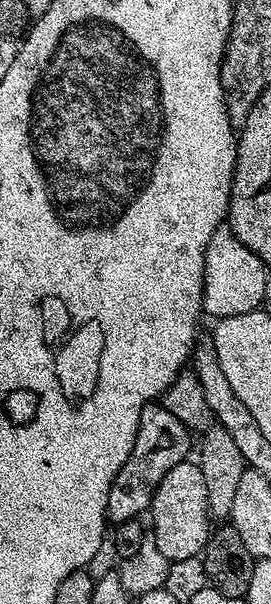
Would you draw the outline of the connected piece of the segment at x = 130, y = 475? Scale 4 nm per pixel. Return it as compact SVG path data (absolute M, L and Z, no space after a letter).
M160 403L146 405L144 411L140 411L140 423L132 451L108 491L107 518L114 523L141 518L142 512L145 514L151 508L154 492L164 475L191 456L190 440L190 430L180 423L180 419L176 419L176 415L172 415L172 411Z

